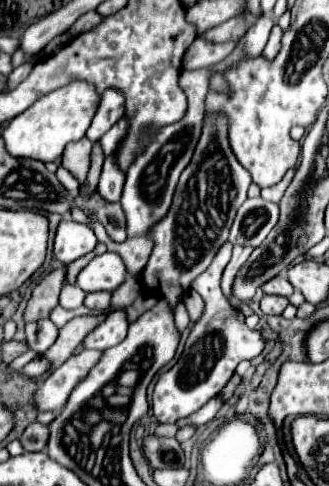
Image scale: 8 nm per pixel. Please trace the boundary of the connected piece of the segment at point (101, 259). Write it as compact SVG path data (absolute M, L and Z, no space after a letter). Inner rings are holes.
M105 251L103 255L93 257L77 275L77 285L91 293L91 291L115 291L127 277L127 269L123 259L113 253Z

